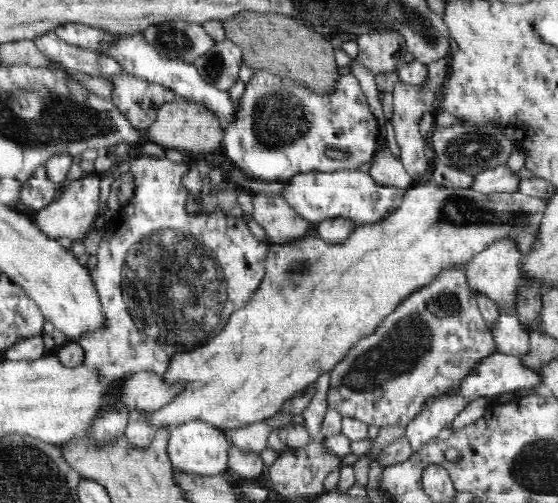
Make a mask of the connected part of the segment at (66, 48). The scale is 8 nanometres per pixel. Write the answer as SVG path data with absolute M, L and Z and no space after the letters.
M55 30L31 39L34 46L48 57L50 61L64 65L72 71L78 71L88 76L103 76L110 79L116 75L128 75L116 60L97 51L86 50L69 45L56 36Z

